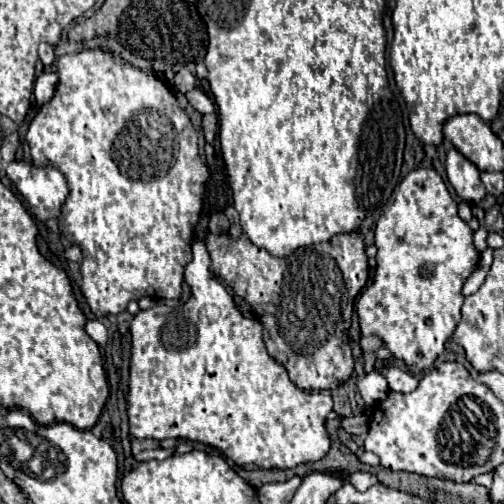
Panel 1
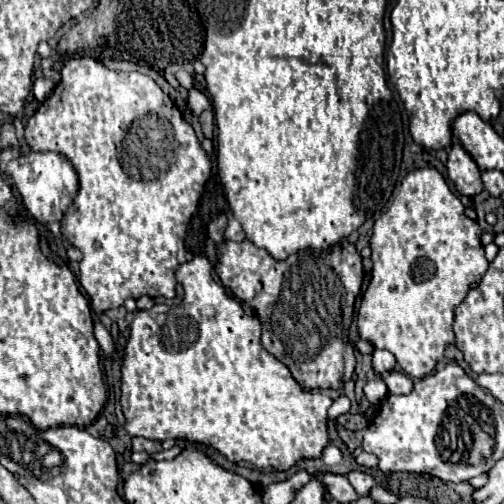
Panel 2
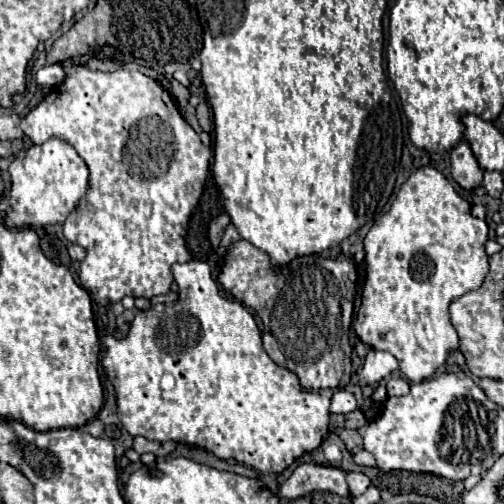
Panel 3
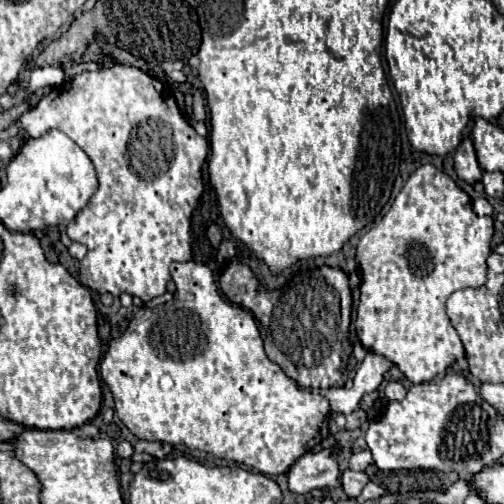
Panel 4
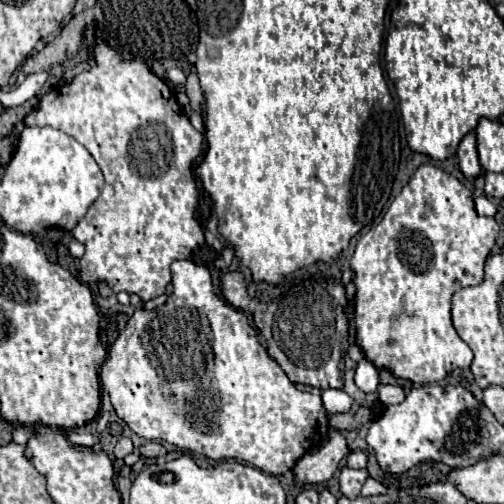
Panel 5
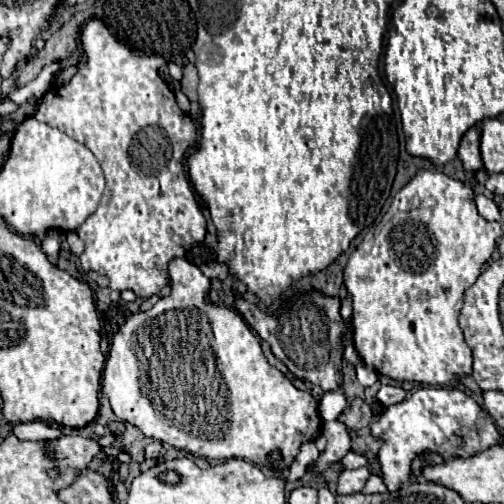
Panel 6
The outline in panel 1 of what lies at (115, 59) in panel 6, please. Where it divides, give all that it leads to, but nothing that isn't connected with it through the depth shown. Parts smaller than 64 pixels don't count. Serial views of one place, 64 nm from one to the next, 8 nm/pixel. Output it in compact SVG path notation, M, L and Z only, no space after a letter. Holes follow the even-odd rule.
M84 48L76 54L60 56L56 66L58 66L58 76L60 76L58 86L56 86L56 94L48 104L44 104L38 110L38 114L30 122L30 128L26 132L26 142L30 146L32 162L38 168L44 168L44 164L56 164L56 168L60 168L60 172L64 172L64 176L68 180L70 194L68 194L66 202L62 204L58 224L60 224L60 232L74 246L78 246L84 254L84 260L80 264L82 294L84 294L92 314L96 318L102 318L102 316L108 316L108 314L114 314L114 316L122 314L130 300L140 300L142 296L148 296L148 298L180 298L182 296L182 282L184 282L184 268L192 260L192 250L190 250L192 230L194 230L194 224L198 222L198 216L200 216L200 210L202 210L202 194L204 194L204 184L208 180L208 168L200 160L198 136L194 132L190 116L180 108L172 88L164 80L132 66L130 62L126 62L122 56L114 54L112 50Z

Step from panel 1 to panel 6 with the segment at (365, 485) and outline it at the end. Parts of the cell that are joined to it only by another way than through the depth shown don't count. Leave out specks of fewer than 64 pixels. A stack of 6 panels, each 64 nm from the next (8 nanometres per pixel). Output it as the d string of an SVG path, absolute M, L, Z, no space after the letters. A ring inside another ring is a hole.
M356 468L356 470L342 470L340 480L338 480L338 494L356 494L364 488L366 480L370 476L368 468Z

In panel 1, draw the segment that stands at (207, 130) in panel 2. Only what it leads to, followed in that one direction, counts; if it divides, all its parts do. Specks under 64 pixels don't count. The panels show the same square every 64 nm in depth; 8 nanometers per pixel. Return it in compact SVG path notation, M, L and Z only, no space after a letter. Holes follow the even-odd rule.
M206 114L206 116L204 116L204 120L202 120L202 126L204 126L204 136L206 136L206 142L214 146L216 132L218 132L218 118L216 118L216 114Z

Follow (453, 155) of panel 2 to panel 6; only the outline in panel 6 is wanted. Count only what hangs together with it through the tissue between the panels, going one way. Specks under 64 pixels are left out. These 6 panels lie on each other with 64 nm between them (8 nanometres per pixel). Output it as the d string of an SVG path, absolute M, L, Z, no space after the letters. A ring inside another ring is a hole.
M478 126L470 128L458 148L458 156L462 160L462 166L466 172L476 174L482 168L482 160L480 160L480 130Z

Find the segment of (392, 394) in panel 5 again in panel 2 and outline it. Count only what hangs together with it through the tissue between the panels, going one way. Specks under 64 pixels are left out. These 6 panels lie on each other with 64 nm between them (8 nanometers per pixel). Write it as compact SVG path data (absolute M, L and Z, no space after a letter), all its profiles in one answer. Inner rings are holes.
M390 370L390 392L392 394L408 394L414 388L414 380L402 372Z

